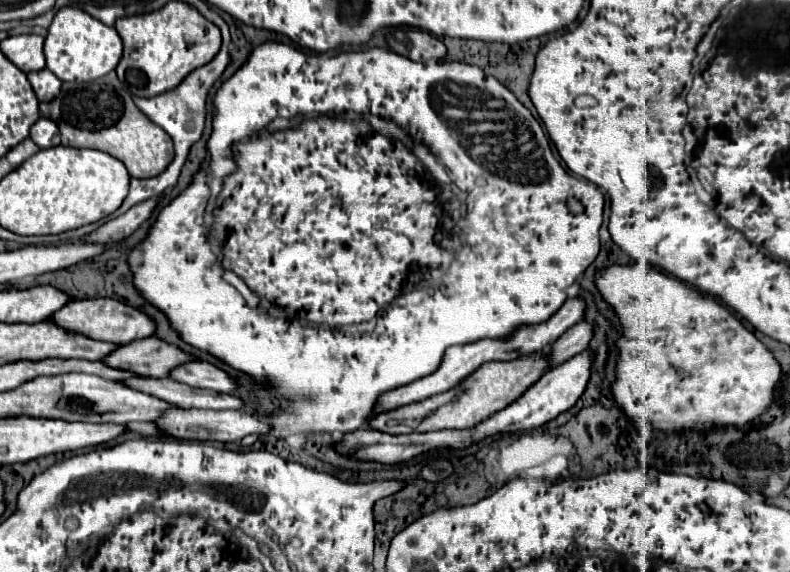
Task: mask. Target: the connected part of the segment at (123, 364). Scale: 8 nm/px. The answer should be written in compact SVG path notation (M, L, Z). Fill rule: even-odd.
M151 336L151 338L143 338L131 344L119 346L103 362L107 366L121 368L121 370L131 370L131 372L139 370L137 374L143 374L149 378L167 378L171 370L191 360L197 360L197 358L173 344L167 344L157 336Z

